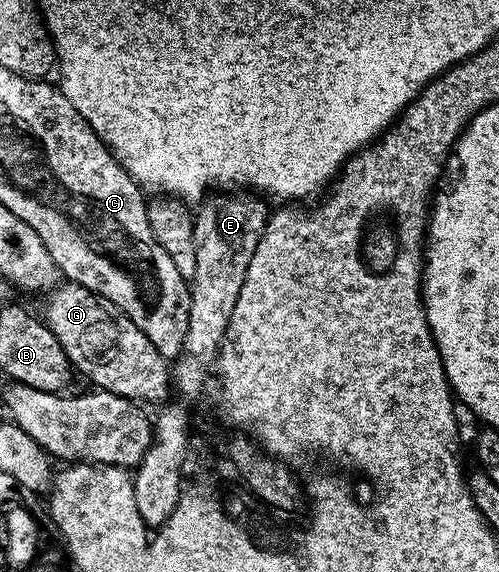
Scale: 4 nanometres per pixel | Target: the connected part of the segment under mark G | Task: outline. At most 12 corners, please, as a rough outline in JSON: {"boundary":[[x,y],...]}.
{"boundary":[[69,282],[45,324],[95,389],[167,399],[171,365],[115,304]]}

